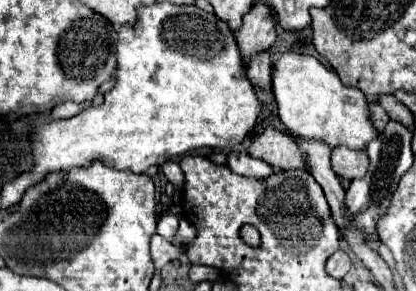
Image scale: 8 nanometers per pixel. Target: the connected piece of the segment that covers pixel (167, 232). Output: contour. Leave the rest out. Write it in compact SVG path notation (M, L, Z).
M167 214L159 220L157 224L157 234L161 234L165 240L173 240L175 234L177 234L177 228L179 228L179 216L173 216L173 214Z

